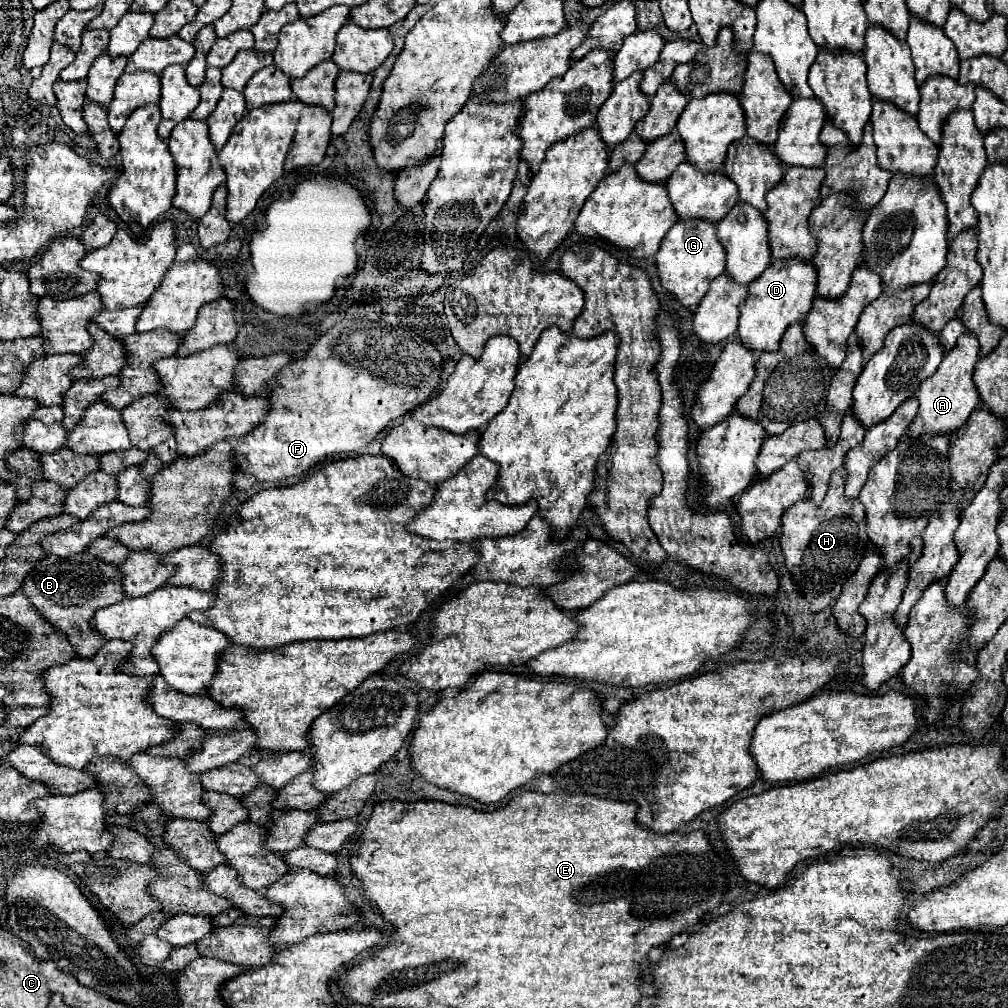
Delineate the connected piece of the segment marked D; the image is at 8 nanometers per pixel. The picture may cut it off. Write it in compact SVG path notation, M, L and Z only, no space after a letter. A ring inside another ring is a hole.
M772 261L772 265L748 285L748 297L740 307L738 339L752 351L776 351L784 331L792 323L804 323L816 297L816 269L804 261Z

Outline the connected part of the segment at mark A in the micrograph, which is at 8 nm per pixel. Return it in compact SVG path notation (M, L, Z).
M964 333L958 339L958 345L944 355L940 369L936 369L936 373L932 377L928 377L920 383L920 389L916 391L920 407L918 407L918 415L914 417L914 421L908 427L908 433L906 433L908 439L920 439L924 435L930 435L930 437L932 435L950 435L968 421L970 413L980 405L980 395L972 381L974 365L980 359L978 351L980 351L980 345L976 345L976 339L968 337L968 333Z

